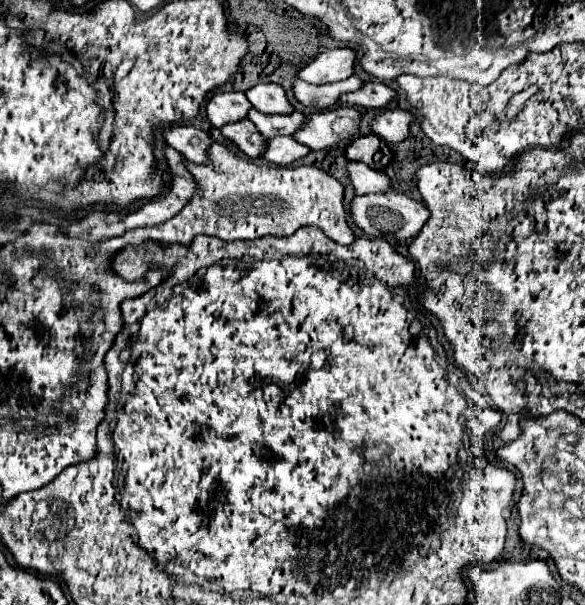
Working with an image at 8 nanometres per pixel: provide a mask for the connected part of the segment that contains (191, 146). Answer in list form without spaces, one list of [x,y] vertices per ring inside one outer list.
[[[191,125],[185,127],[173,127],[171,131],[165,133],[165,139],[171,147],[175,147],[179,153],[183,153],[187,157],[187,161],[191,163],[199,163],[205,165],[209,163],[209,147],[213,145],[213,139],[209,133],[195,129]]]

